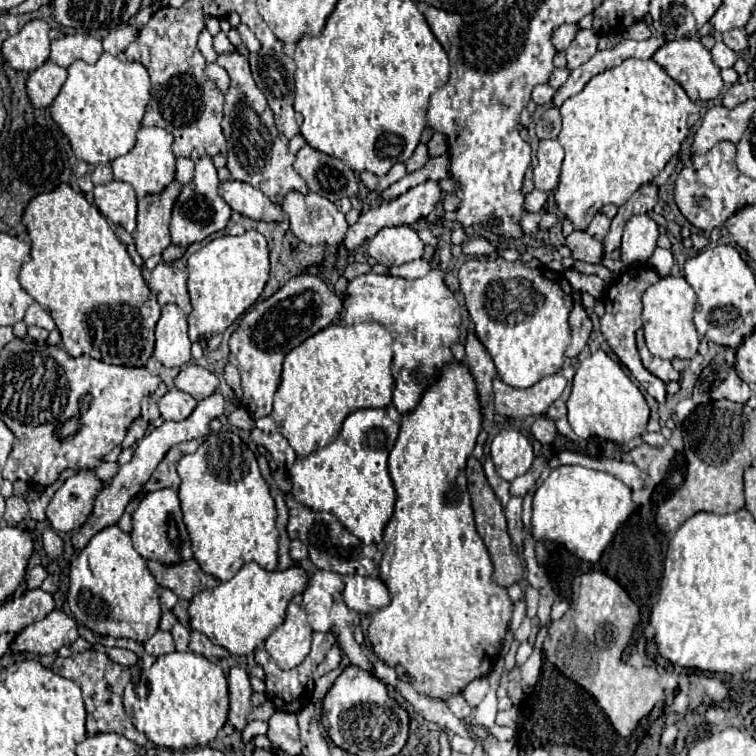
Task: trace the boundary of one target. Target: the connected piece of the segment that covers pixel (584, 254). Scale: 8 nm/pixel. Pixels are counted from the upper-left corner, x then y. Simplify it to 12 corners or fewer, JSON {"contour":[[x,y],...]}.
{"contour":[[581,230],[567,236],[575,260],[599,264],[603,244]]}

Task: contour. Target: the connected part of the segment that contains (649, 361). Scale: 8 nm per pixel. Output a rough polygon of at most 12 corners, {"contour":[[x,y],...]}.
{"contour":[[643,336],[637,348],[643,366],[663,382],[679,380],[679,372],[669,360],[655,358]]}

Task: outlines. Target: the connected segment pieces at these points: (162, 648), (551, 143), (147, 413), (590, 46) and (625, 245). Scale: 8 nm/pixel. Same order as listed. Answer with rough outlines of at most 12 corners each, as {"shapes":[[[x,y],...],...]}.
{"shapes":[[[157,630],[143,646],[151,656],[175,652],[171,632]],[[555,138],[539,140],[533,182],[551,192],[559,184],[563,148]],[[149,394],[141,402],[141,418],[153,422],[159,418],[157,394]],[[579,30],[567,52],[567,68],[579,68],[597,52],[597,34]],[[647,214],[627,220],[621,262],[645,264],[657,248],[659,228]]]}

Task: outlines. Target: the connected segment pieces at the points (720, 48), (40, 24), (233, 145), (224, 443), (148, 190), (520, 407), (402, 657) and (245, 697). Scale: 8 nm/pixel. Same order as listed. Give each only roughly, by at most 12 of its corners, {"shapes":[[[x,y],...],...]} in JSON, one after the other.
{"shapes":[[[721,40],[711,48],[719,68],[731,68],[737,54]],[[27,22],[1,46],[1,58],[33,72],[49,58],[49,24]],[[239,50],[221,122],[231,178],[275,204],[307,194],[289,140]],[[237,434],[179,460],[201,570],[277,568],[275,502]],[[141,128],[135,146],[111,162],[137,198],[175,178],[173,136]],[[545,376],[531,388],[493,380],[495,412],[539,416],[561,396],[567,380]],[[451,362],[401,416],[367,638],[435,700],[491,672],[513,612],[465,466]],[[231,668],[227,722],[243,732],[251,710],[249,674]]]}

